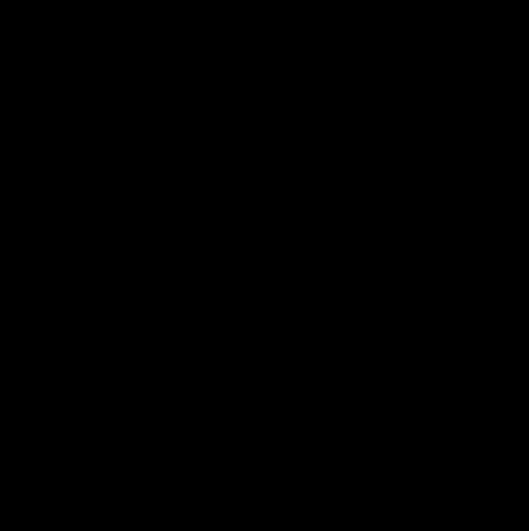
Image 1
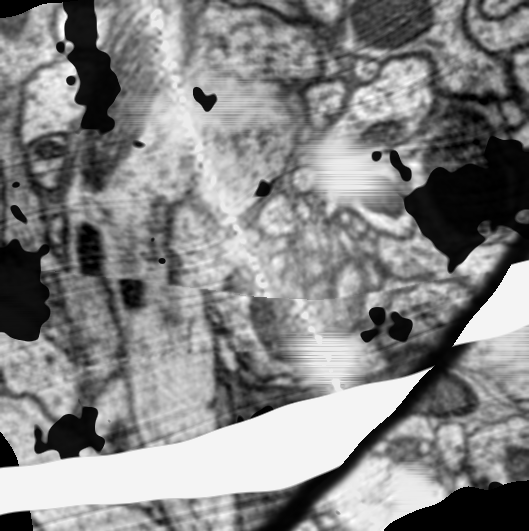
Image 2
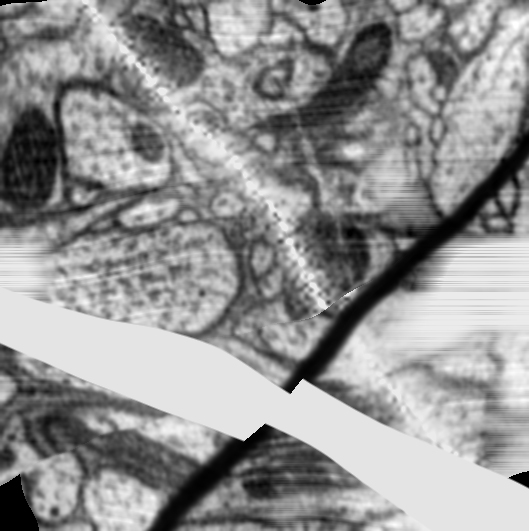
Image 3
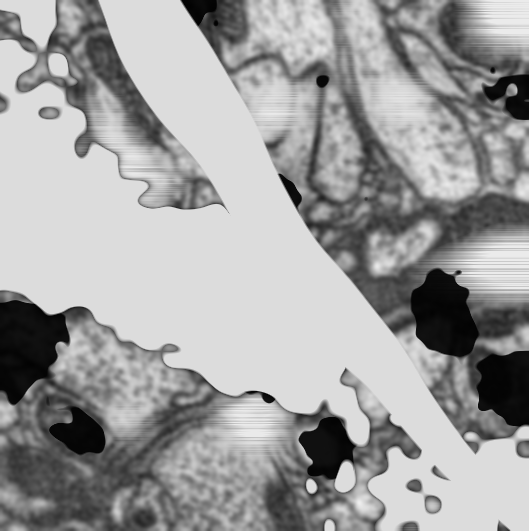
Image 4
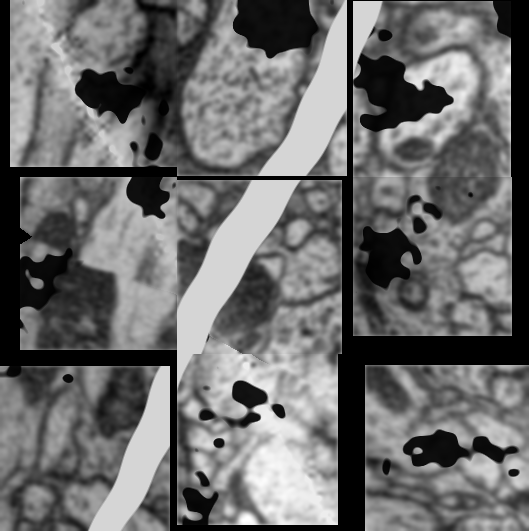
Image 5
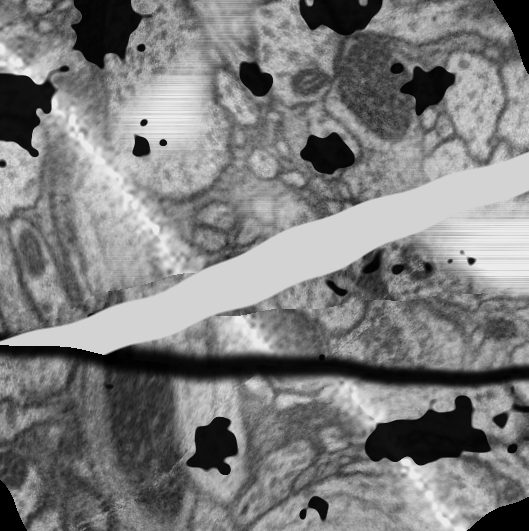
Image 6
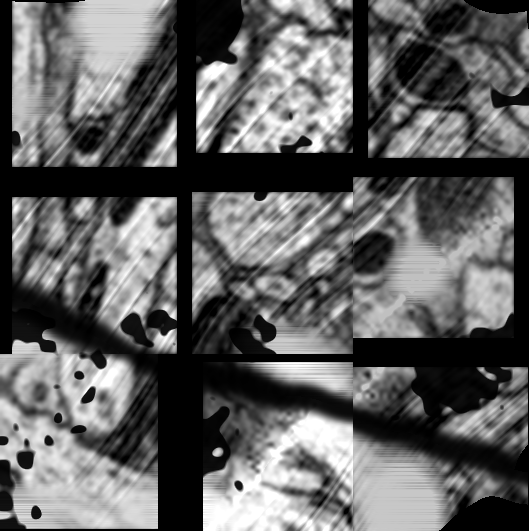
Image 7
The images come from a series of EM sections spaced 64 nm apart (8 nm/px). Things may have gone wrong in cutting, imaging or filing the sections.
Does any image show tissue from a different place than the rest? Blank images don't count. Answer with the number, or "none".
4

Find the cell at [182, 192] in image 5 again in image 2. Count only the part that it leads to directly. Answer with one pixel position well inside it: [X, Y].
[277, 215]

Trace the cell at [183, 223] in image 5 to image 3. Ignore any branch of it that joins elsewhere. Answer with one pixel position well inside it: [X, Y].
[270, 287]

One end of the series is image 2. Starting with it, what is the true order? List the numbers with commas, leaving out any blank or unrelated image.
2, 7, 3, 6, 5

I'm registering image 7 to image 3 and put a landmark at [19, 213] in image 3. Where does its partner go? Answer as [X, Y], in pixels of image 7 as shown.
[401, 57]

